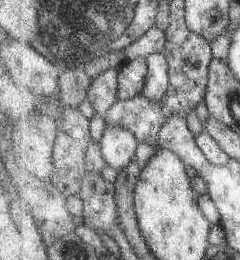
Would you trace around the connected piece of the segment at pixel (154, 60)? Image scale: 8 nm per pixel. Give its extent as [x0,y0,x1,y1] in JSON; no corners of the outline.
[143,51,170,101]

